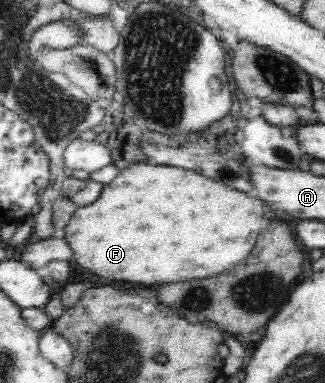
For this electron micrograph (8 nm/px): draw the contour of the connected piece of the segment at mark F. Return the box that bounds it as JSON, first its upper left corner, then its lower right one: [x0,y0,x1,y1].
[64,163,264,285]

